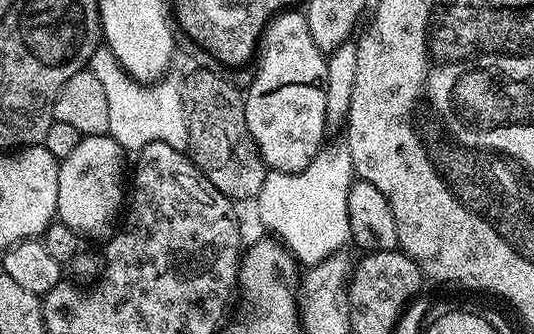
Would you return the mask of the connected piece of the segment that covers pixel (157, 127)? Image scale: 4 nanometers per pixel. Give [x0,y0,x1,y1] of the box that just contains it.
[88,44,185,152]

